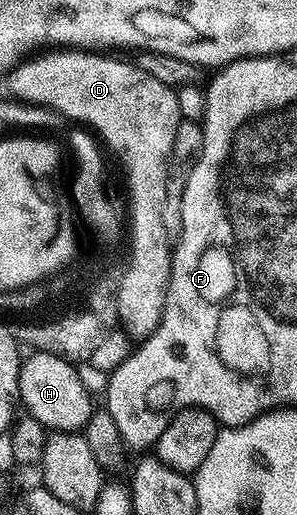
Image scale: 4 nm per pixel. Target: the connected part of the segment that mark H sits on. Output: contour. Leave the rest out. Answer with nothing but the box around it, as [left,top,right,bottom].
[18,350,94,432]

